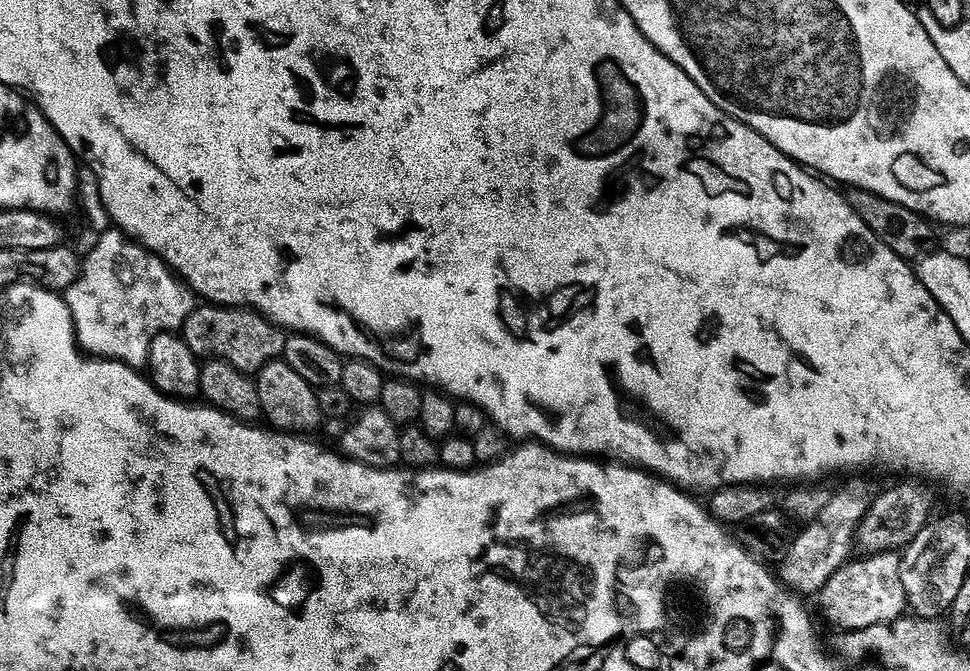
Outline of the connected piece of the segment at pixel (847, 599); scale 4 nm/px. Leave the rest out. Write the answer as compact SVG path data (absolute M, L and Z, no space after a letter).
M895 551L873 552L865 555L864 560L849 559L820 587L820 612L833 624L833 629L849 632L875 624L891 624L899 616L905 615L908 599L902 590L902 574L900 573L900 557Z

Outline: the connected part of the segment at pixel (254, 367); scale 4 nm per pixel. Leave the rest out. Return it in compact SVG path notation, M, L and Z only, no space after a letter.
M201 303L185 320L182 335L197 358L219 358L233 364L239 372L255 374L266 362L283 353L285 329L261 316L254 308L227 304Z

